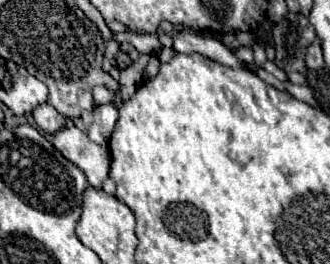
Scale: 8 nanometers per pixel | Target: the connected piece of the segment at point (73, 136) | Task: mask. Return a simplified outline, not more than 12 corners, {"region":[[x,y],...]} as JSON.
{"region":[[77,127],[59,129],[51,137],[101,187],[111,163],[107,147],[91,143]]}

